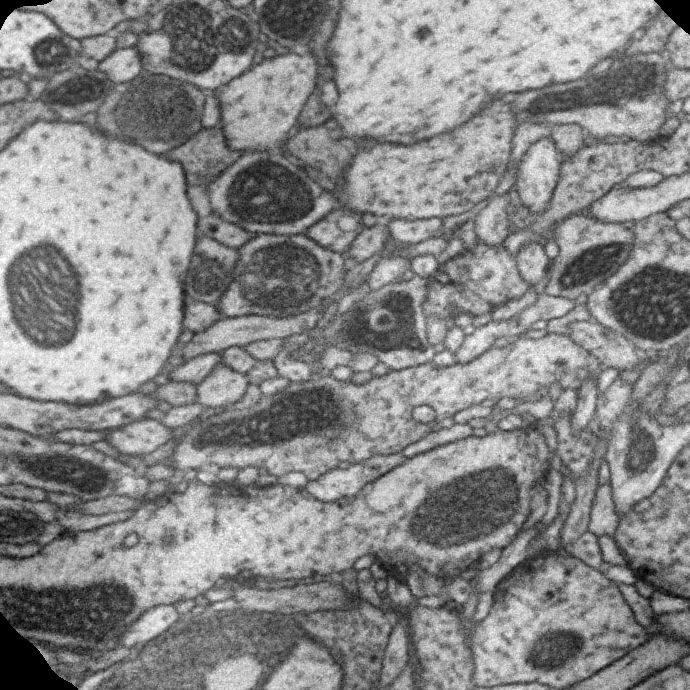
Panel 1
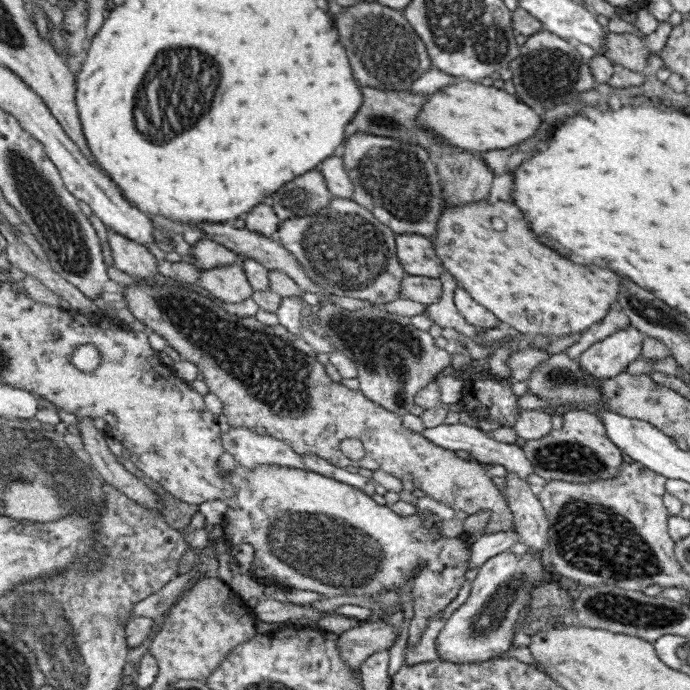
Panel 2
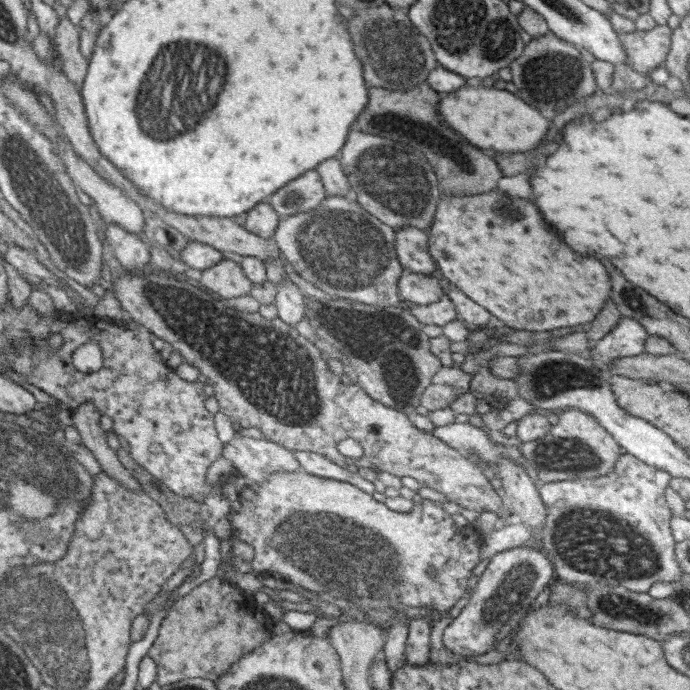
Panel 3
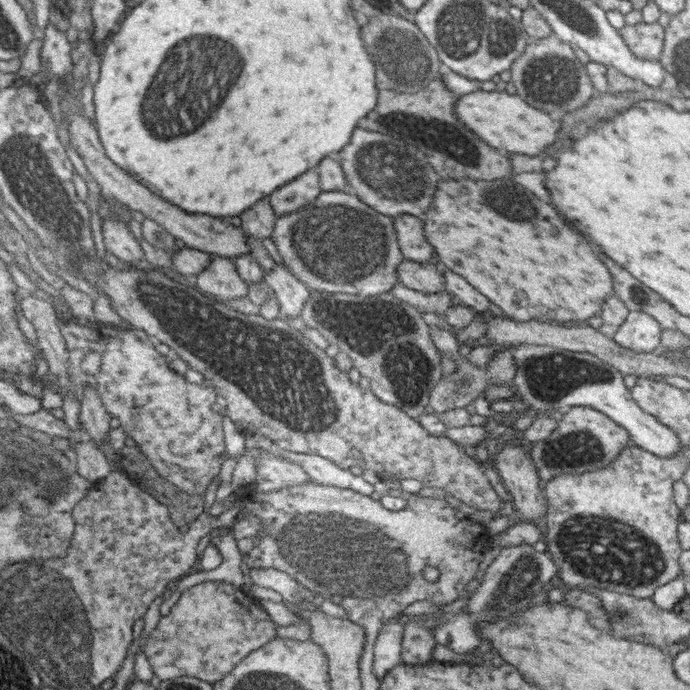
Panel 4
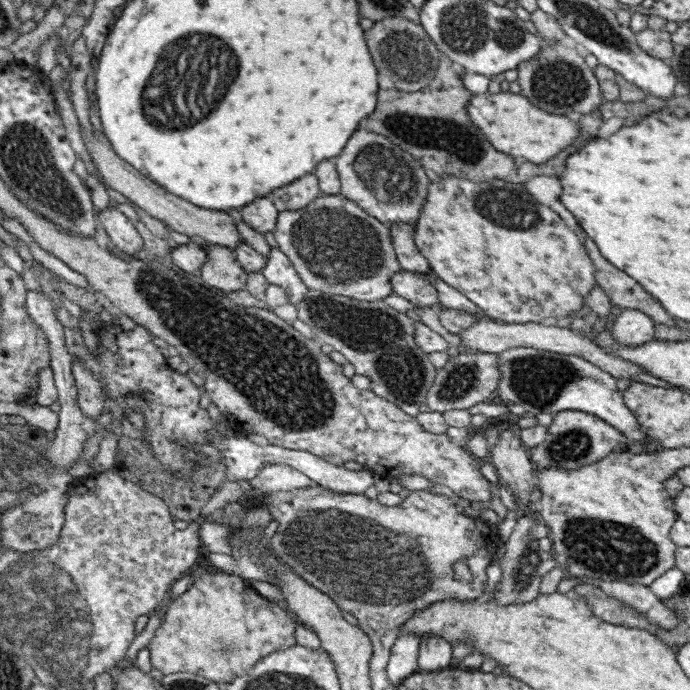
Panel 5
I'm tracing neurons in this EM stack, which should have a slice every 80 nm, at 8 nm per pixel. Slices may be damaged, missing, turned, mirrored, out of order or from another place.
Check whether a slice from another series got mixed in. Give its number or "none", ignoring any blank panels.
none

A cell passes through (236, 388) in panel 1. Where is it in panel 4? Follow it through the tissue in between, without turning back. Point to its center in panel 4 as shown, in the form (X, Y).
(220, 279)

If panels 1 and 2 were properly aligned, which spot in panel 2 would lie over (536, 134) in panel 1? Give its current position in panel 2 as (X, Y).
(629, 331)

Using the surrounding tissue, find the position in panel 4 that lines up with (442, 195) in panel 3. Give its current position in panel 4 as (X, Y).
(444, 187)

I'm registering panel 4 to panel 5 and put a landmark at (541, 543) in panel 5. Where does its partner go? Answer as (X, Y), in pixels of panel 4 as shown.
(542, 546)

